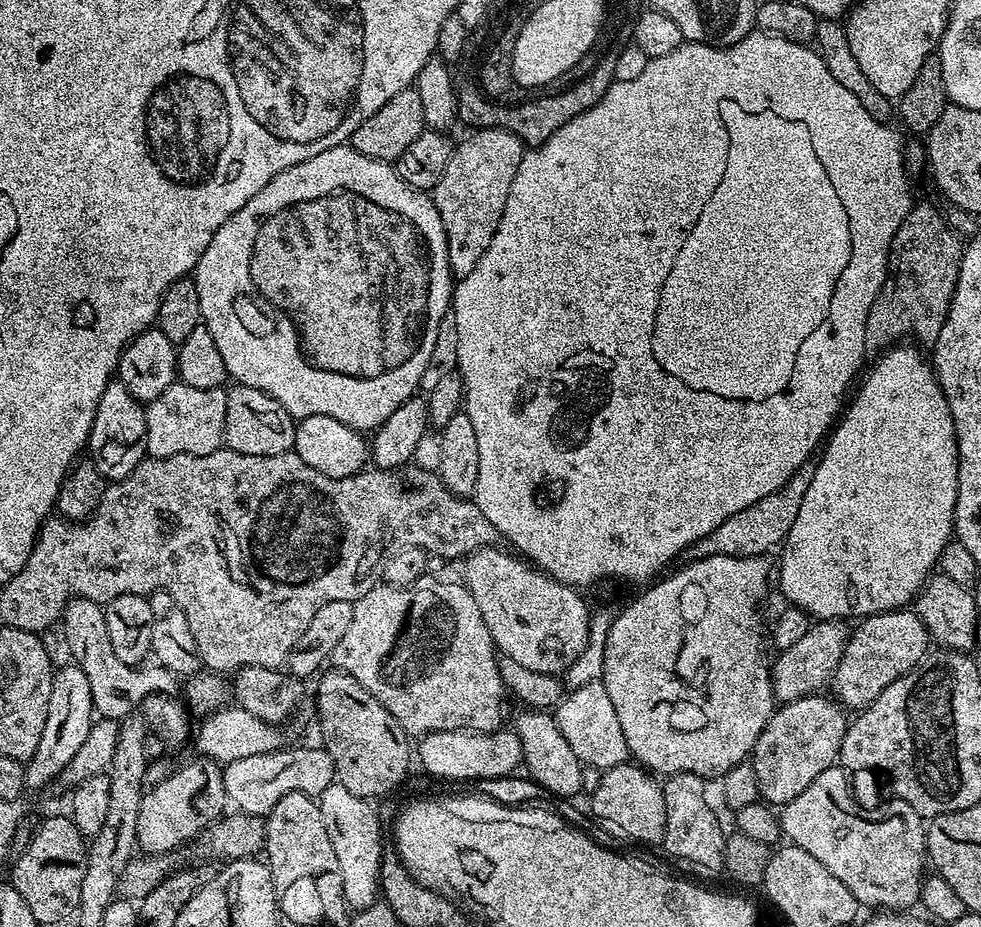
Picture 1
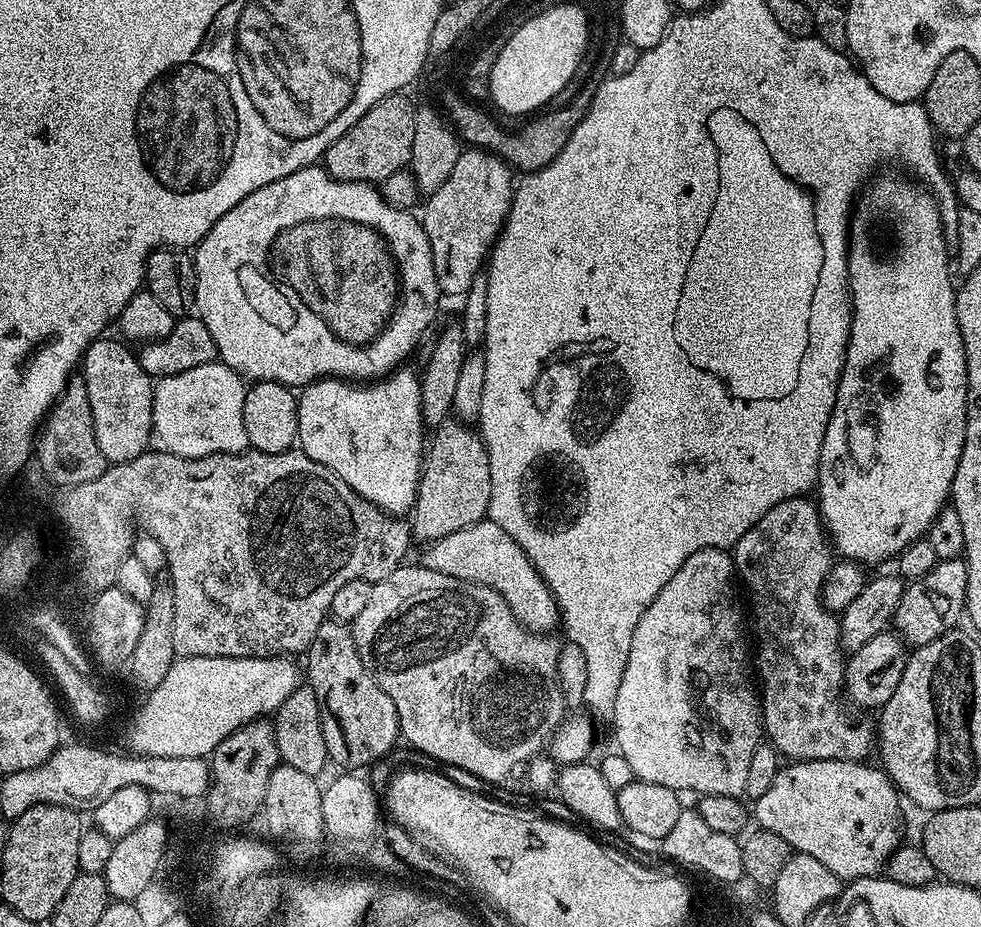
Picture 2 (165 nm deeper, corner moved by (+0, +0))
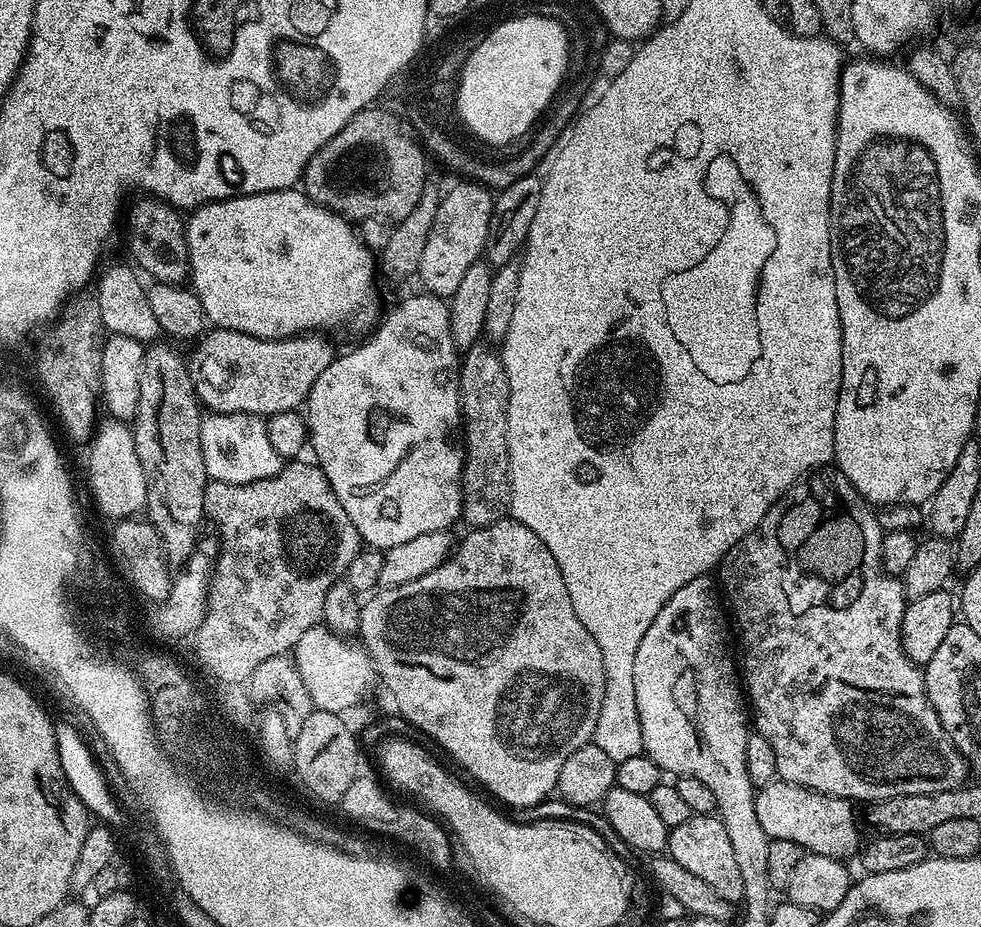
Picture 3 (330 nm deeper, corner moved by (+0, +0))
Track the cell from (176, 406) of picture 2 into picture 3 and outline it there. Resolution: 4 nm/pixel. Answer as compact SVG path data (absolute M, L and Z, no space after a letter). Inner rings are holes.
M208 412L201 422L201 448L209 481L249 484L278 474L282 467L278 450L270 446L265 421L246 412Z

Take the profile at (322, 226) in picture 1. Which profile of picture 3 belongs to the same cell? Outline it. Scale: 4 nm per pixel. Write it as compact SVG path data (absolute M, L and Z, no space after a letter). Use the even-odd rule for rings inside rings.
M303 191L259 192L253 196L232 196L228 200L215 200L195 209L187 217L186 227L188 230L190 287L202 302L202 310L209 325L238 330L242 334L250 334L254 338L285 340L288 336L299 336L301 334L312 334L317 330L328 330L324 328L349 328L352 332L368 334L375 329L381 319L380 296L376 293L378 260L373 249L365 246L363 240L360 239L359 231L349 221L339 216L337 212L331 212L329 208L323 208L321 204L315 204L309 196L304 195Z

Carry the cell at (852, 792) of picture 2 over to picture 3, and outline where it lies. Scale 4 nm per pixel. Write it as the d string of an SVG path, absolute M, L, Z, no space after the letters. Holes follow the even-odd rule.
M779 778L756 793L758 822L762 822L762 830L766 830L769 838L794 842L799 848L826 854L835 860L847 861L848 856L855 857L862 848L860 828L856 825L856 812L852 808L855 808L853 801L812 792Z

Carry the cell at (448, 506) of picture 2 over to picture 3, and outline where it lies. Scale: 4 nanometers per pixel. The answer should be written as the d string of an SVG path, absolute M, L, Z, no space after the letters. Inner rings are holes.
M488 342L471 344L460 361L460 415L464 449L460 486L464 503L462 520L472 528L487 528L495 520L505 519L508 512L506 414L509 398L510 382L506 378L504 360L499 351Z

